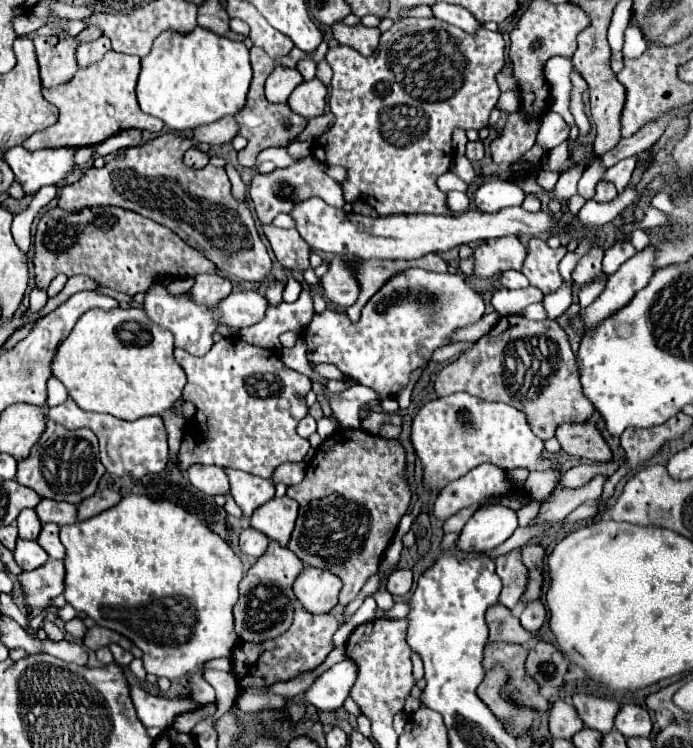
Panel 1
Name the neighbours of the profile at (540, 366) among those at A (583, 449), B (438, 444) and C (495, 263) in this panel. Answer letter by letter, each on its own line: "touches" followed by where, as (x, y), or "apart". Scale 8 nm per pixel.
A: touches (569, 423)
B: touches (497, 401)
C: apart

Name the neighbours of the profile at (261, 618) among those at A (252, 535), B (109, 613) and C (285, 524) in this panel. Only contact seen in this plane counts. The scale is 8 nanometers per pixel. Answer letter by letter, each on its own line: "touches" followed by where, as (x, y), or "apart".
A: touches (264, 552)
B: touches (233, 607)
C: touches (278, 542)

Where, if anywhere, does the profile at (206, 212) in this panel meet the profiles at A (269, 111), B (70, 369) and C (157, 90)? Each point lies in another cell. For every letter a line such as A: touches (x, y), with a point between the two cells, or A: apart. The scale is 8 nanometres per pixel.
A: touches (236, 124)
B: apart
C: touches (212, 122)

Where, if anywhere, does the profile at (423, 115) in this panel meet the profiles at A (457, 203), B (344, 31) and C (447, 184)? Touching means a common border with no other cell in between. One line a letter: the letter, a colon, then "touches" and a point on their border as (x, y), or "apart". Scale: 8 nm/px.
A: touches (448, 204)
B: touches (359, 52)
C: touches (437, 183)

